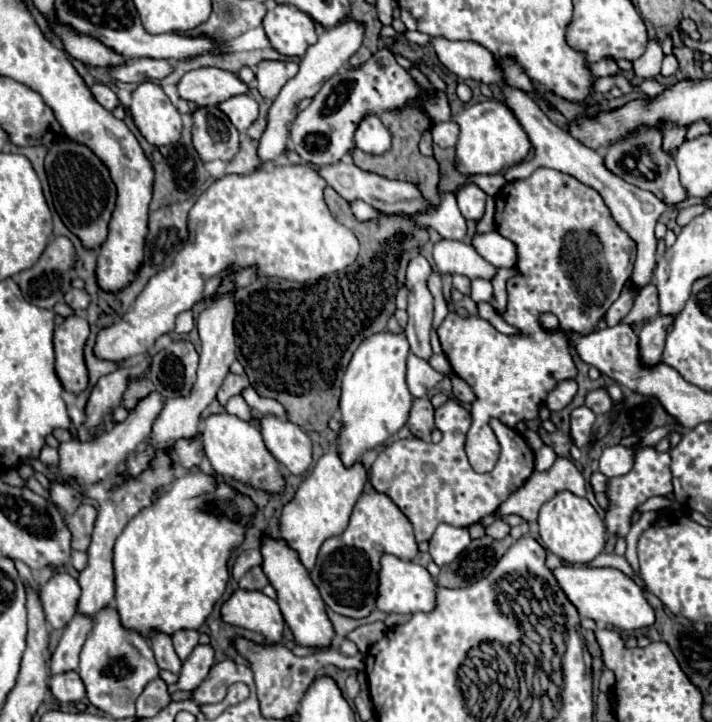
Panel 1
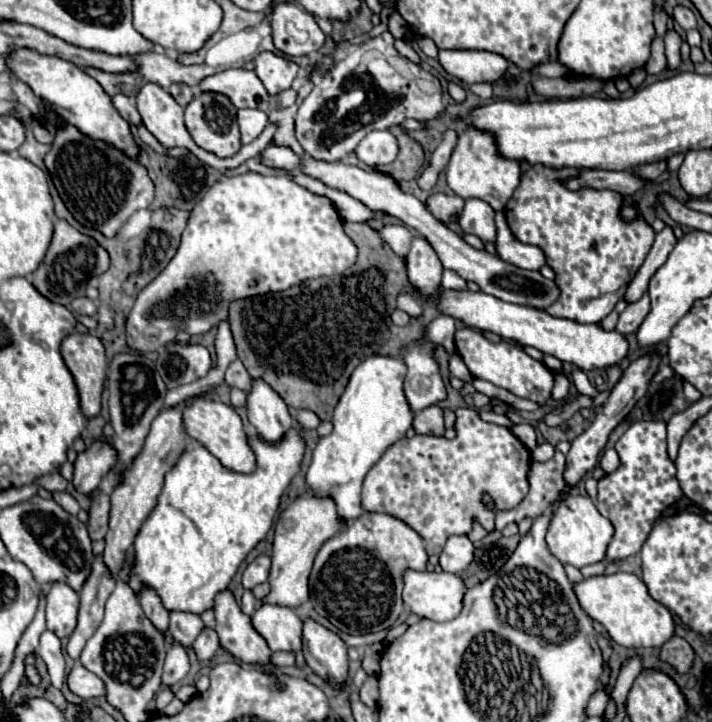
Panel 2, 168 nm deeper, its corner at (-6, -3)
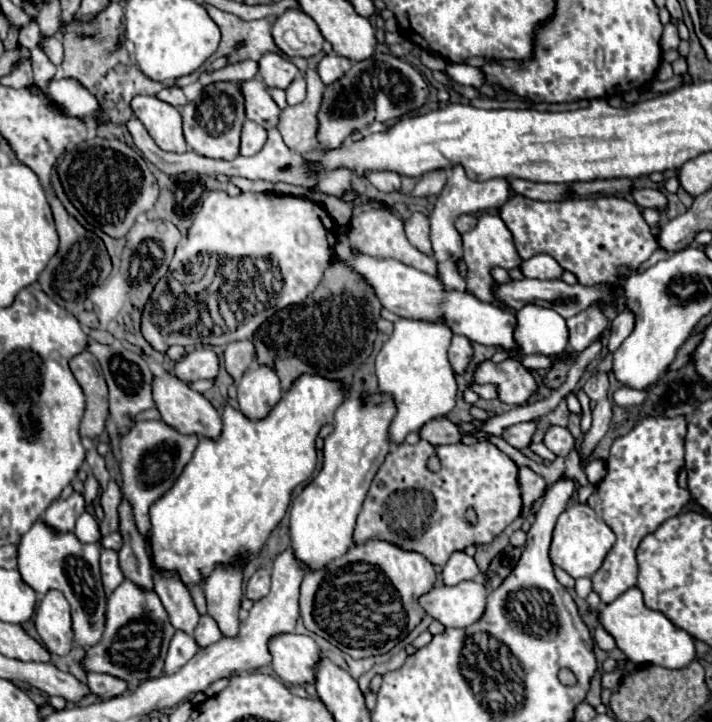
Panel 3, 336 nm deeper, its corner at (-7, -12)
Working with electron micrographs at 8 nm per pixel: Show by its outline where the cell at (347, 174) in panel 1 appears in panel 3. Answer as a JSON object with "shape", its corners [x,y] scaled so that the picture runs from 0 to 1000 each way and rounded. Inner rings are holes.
{"shape":[[[650,296],[650,299],[645,299],[645,302],[639,305],[639,316],[642,316],[645,324],[662,319],[667,310],[670,310],[670,299],[662,299],[662,296]]]}

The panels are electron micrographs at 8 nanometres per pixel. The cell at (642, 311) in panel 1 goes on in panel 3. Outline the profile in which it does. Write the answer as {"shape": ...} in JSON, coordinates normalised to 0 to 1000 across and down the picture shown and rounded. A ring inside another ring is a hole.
{"shape":[[[875,429],[875,432],[861,443],[861,449],[858,449],[858,465],[855,465],[853,482],[855,482],[858,488],[864,488],[864,485],[875,476],[875,471],[889,460],[889,454],[892,454],[892,438],[889,438],[889,432]]]}

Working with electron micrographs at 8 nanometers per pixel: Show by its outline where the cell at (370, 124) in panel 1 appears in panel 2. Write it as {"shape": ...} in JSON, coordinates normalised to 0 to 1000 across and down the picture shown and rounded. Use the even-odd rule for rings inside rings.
{"shape":[[[520,181],[520,187],[503,198],[497,212],[517,231],[545,229],[559,215],[559,195],[548,181]]]}

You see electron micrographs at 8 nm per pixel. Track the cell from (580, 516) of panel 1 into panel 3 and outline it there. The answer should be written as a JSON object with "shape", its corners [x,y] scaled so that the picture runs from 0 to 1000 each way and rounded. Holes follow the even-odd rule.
{"shape":[[[805,698],[782,720],[771,770],[774,770],[774,778],[788,789],[794,789],[799,798],[819,801],[819,798],[833,798],[844,787],[861,753],[864,753],[861,734],[847,720],[841,720],[824,698]]]}

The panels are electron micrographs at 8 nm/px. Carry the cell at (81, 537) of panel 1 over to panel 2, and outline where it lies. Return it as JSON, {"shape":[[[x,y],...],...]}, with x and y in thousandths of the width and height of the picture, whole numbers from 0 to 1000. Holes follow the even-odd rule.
{"shape":[[[138,683],[129,691],[126,699],[126,722],[124,722],[124,738],[129,749],[138,749],[149,744],[152,738],[152,719],[154,719],[154,686]]]}

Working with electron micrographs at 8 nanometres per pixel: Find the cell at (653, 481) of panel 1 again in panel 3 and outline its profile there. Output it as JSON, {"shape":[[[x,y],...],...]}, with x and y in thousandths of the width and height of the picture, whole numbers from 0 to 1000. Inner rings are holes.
{"shape":[[[914,576],[914,579],[903,579],[883,601],[872,604],[858,618],[858,629],[853,634],[855,657],[847,662],[847,668],[838,670],[836,681],[824,693],[824,698],[836,706],[838,717],[844,717],[867,742],[867,751],[855,762],[847,784],[830,801],[833,803],[833,817],[841,820],[847,837],[864,831],[881,814],[895,809],[895,773],[892,773],[892,765],[895,765],[897,751],[909,740],[920,737],[934,720],[951,715],[956,709],[956,704],[968,695],[968,681],[951,673],[951,651],[959,645],[962,598],[965,598],[965,584],[962,584],[959,576],[942,579],[942,582],[928,579],[928,576],[920,576],[920,579]]]}

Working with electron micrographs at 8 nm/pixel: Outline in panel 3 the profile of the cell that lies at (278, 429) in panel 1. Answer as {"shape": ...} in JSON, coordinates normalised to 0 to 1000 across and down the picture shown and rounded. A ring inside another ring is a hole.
{"shape":[[[353,507],[333,535],[338,571],[353,582],[369,582],[395,557],[397,540],[381,510]]]}

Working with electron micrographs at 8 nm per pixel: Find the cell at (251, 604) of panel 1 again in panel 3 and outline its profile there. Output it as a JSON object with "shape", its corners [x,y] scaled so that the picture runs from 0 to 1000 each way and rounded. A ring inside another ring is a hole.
{"shape":[[[397,875],[381,884],[378,903],[383,909],[383,928],[400,947],[428,950],[440,945],[440,925],[451,906],[440,884]]]}

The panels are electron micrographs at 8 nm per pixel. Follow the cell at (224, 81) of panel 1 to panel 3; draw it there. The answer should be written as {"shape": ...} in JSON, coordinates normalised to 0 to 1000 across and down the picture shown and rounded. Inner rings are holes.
{"shape":[[[344,111],[336,116],[344,139],[344,161],[347,166],[355,166],[367,172],[369,177],[383,177],[392,169],[392,150],[381,139],[375,122],[364,111]]]}

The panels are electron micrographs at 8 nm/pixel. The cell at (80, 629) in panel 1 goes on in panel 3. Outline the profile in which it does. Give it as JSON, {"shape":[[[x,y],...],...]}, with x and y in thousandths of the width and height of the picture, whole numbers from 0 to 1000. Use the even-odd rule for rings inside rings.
{"shape":[[[142,759],[142,801],[145,801],[147,825],[153,828],[159,823],[159,817],[173,806],[173,795],[170,795],[162,762]]]}

